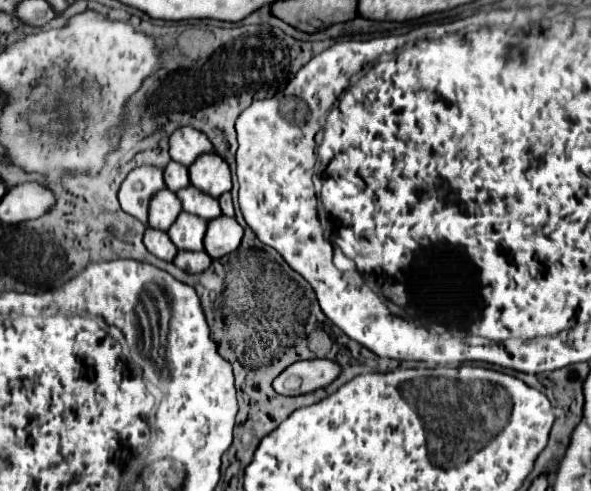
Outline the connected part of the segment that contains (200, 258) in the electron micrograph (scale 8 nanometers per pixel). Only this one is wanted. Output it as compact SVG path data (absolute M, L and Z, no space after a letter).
M180 251L176 257L174 257L174 265L188 271L188 273L200 273L204 269L208 269L208 265L212 263L212 259L208 257L206 251Z

